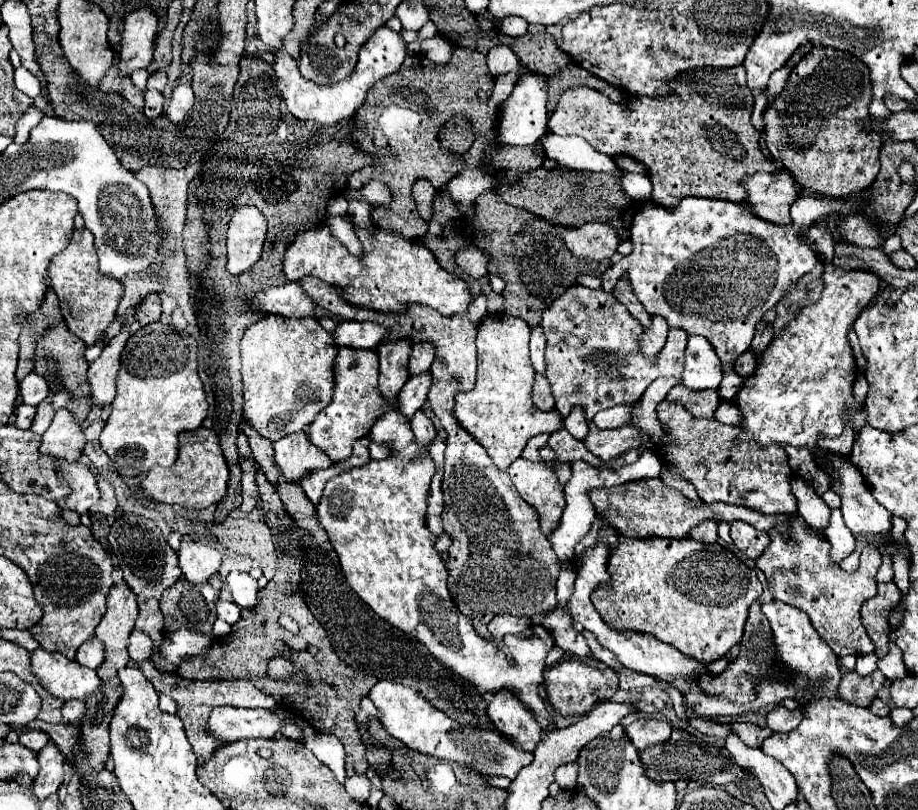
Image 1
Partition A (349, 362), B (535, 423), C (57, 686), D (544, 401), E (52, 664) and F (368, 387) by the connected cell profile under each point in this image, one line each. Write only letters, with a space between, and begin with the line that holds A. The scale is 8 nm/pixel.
A F
B
C E
D

